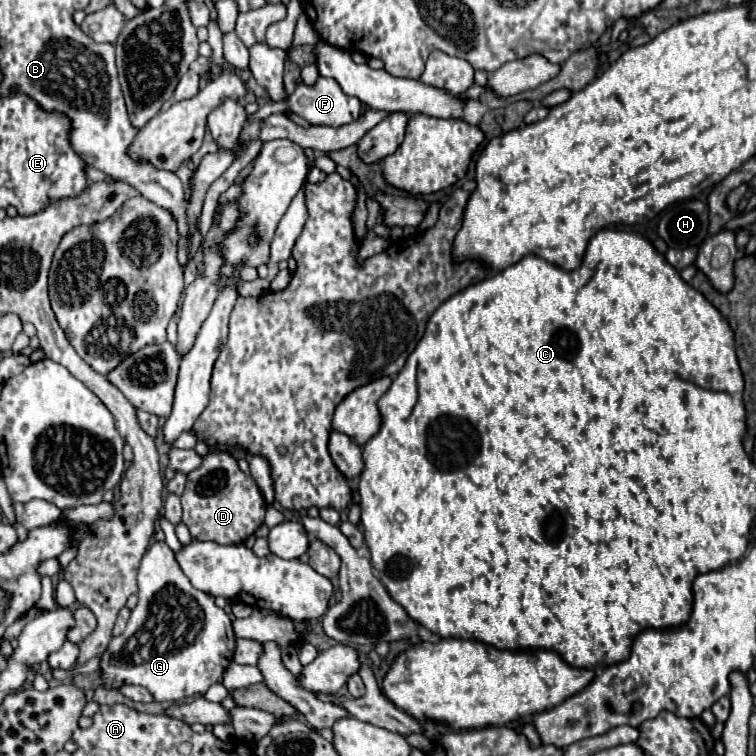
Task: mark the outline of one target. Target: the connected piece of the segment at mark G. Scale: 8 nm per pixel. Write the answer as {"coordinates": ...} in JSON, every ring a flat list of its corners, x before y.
{"coordinates":[[154,542,138,570,140,598,126,630,114,636,100,658,106,690,124,684,146,688,158,702,178,702,204,694,212,684,222,682,236,636,228,614,214,604,214,596,196,590,180,570,174,552,166,542]]}

